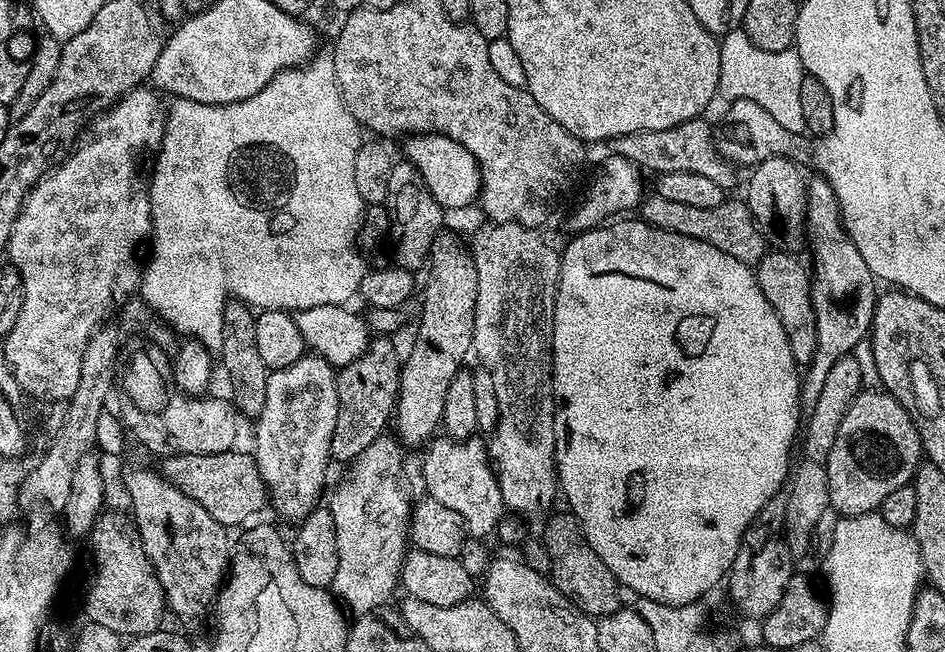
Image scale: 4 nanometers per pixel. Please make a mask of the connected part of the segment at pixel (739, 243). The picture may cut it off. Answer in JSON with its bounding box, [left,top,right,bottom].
[638,194,766,266]

